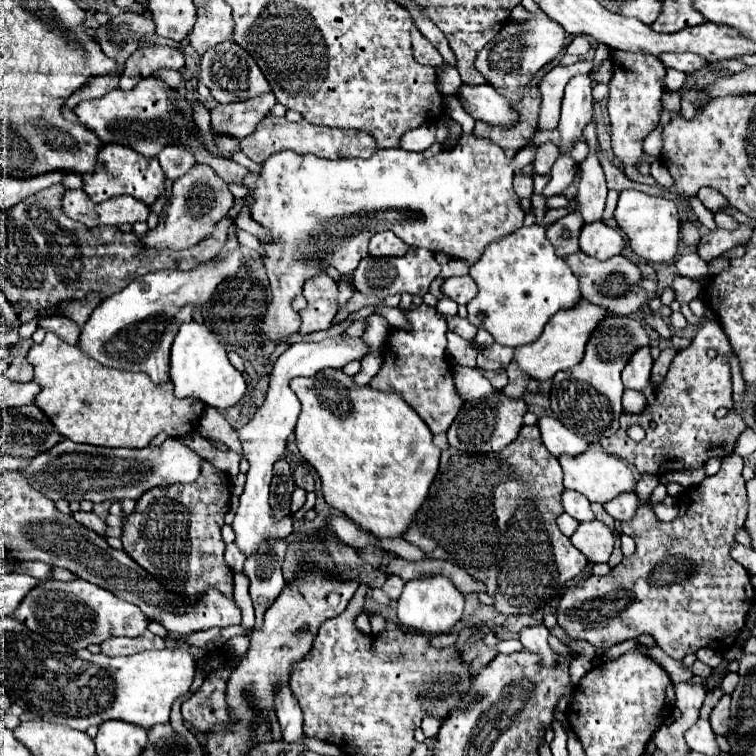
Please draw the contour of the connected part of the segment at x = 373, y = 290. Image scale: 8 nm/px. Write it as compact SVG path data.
M411 247L407 255L403 257L367 257L361 259L359 267L353 273L355 289L363 295L375 295L375 297L389 297L389 295L419 295L423 297L429 291L429 285L435 277L439 277L441 265L435 261L435 255L427 249Z

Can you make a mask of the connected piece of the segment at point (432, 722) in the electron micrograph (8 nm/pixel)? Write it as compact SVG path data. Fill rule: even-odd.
M425 717L425 719L423 719L423 725L421 725L421 731L423 731L425 737L433 739L433 737L437 735L439 727L441 727L441 721L439 721L439 719L435 719L435 717Z

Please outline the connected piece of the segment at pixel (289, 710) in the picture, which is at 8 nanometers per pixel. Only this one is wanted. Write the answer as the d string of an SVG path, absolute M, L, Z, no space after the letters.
M289 685L279 687L279 695L275 695L275 713L283 729L283 741L297 743L303 735L303 715Z

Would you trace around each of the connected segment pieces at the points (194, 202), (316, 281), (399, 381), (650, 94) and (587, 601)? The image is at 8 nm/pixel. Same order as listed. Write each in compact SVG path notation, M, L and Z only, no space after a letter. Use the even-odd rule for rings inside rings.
M197 163L181 179L173 183L173 195L165 203L157 227L147 231L139 241L143 243L143 247L153 249L181 251L187 247L195 247L195 243L211 235L215 223L225 219L231 207L233 207L233 195L227 189L227 183L221 177L217 177L211 167Z
M329 275L313 277L305 283L303 295L307 299L307 307L301 311L303 323L301 323L301 335L329 329L335 313L337 313L337 283Z
M413 307L405 313L405 317L411 321L413 331L393 329L387 345L383 347L383 367L379 373L371 379L371 387L379 391L397 391L403 395L403 399L419 413L419 417L427 423L433 435L445 433L453 419L457 417L459 409L463 407L463 399L459 397L453 377L451 377L451 365L445 355L447 347L447 323L437 315L435 307Z
M613 51L613 77L609 81L609 119L611 119L611 145L615 157L624 165L624 173L633 181L657 185L651 175L641 175L635 167L639 157L643 155L643 139L659 125L661 119L661 95L663 95L663 79L665 67L655 55L627 55L627 51Z
M733 453L725 457L717 475L707 477L701 485L687 490L680 497L679 513L669 523L659 521L649 505L639 507L631 521L621 523L621 533L635 541L637 551L631 557L625 557L615 569L611 569L609 575L591 575L567 589L557 605L559 627L563 627L571 639L587 641L597 651L645 633L653 635L657 645L677 661L681 661L687 653L697 653L703 647L729 651L735 645L739 631L745 627L745 617L755 599L751 575L729 555L731 545L735 543L735 533L743 527L747 517L747 491L741 471L743 459L739 455Z

